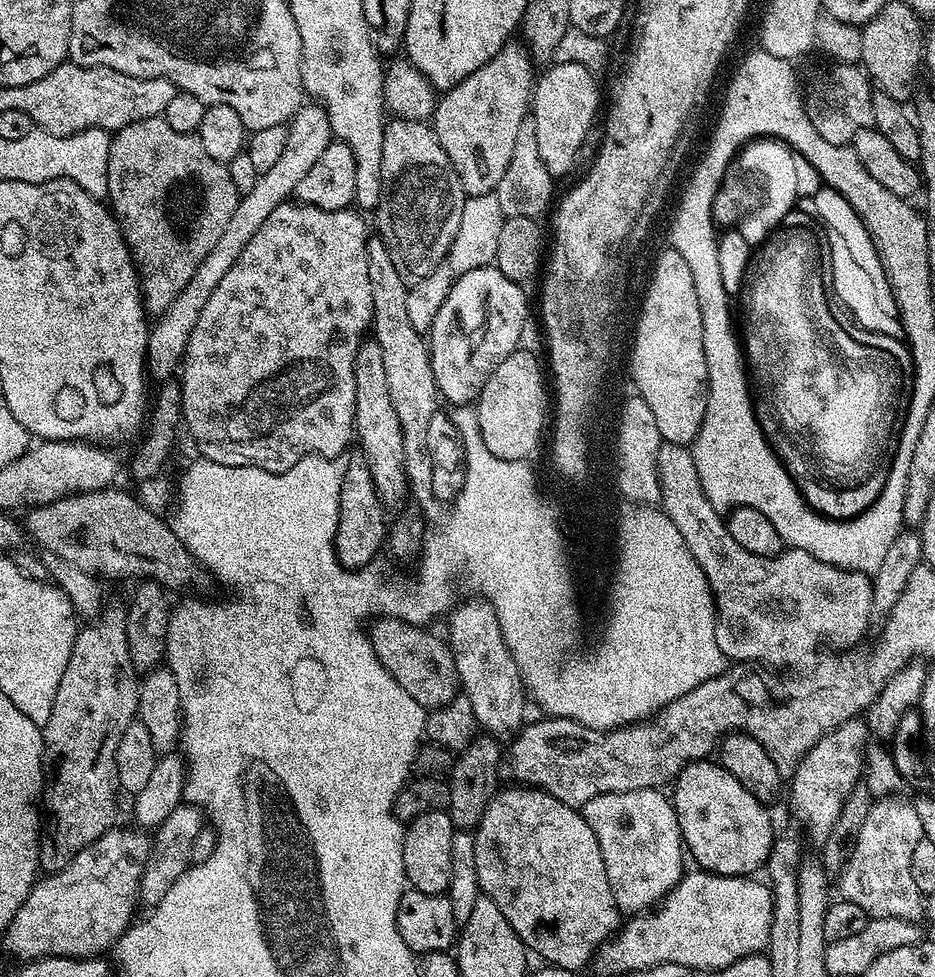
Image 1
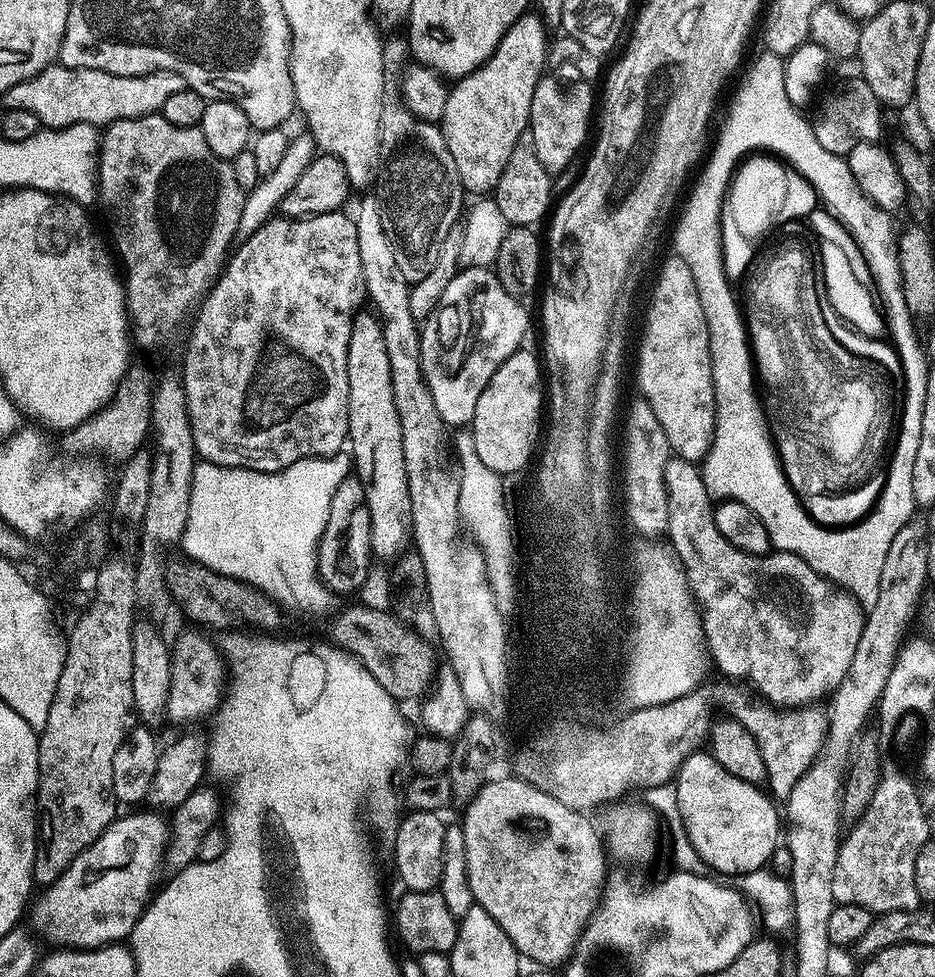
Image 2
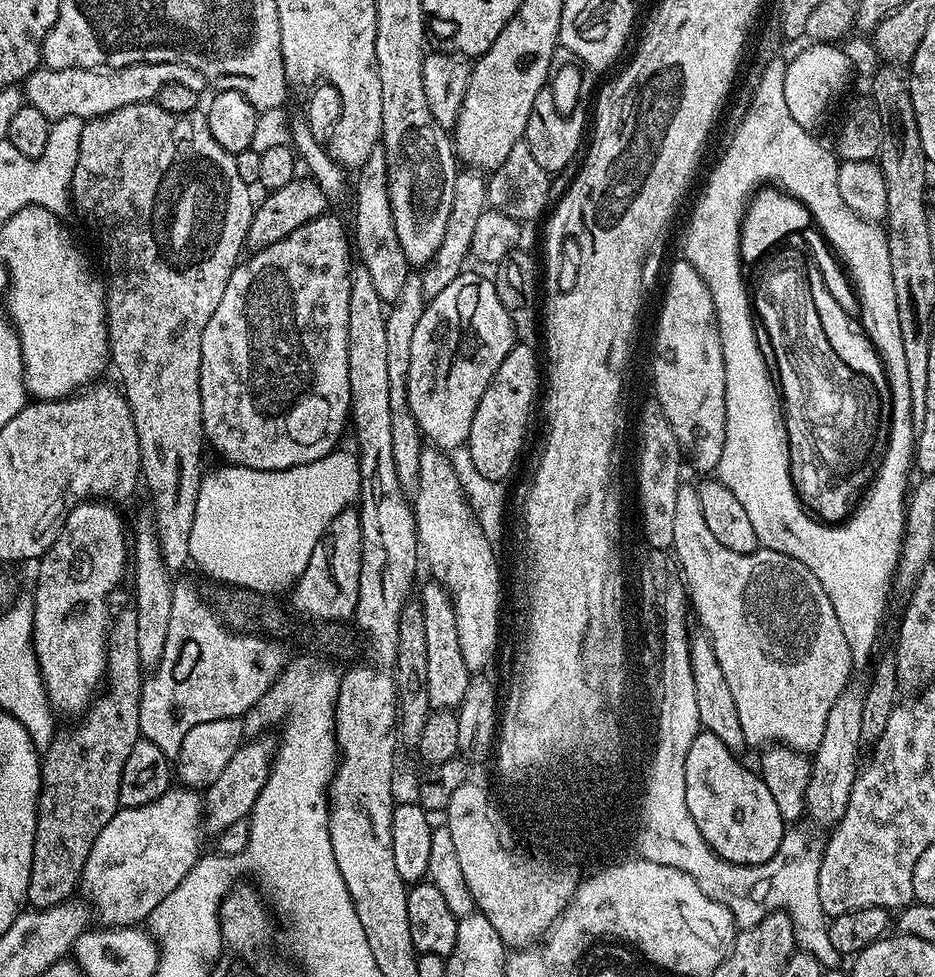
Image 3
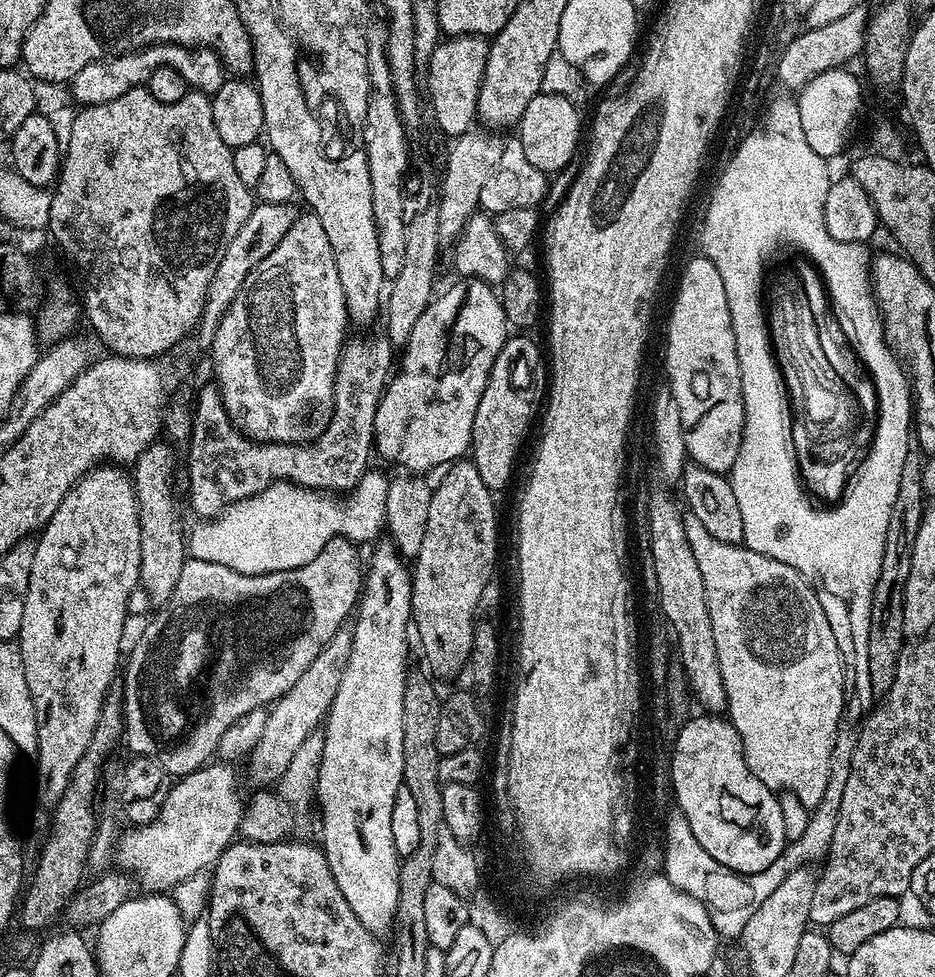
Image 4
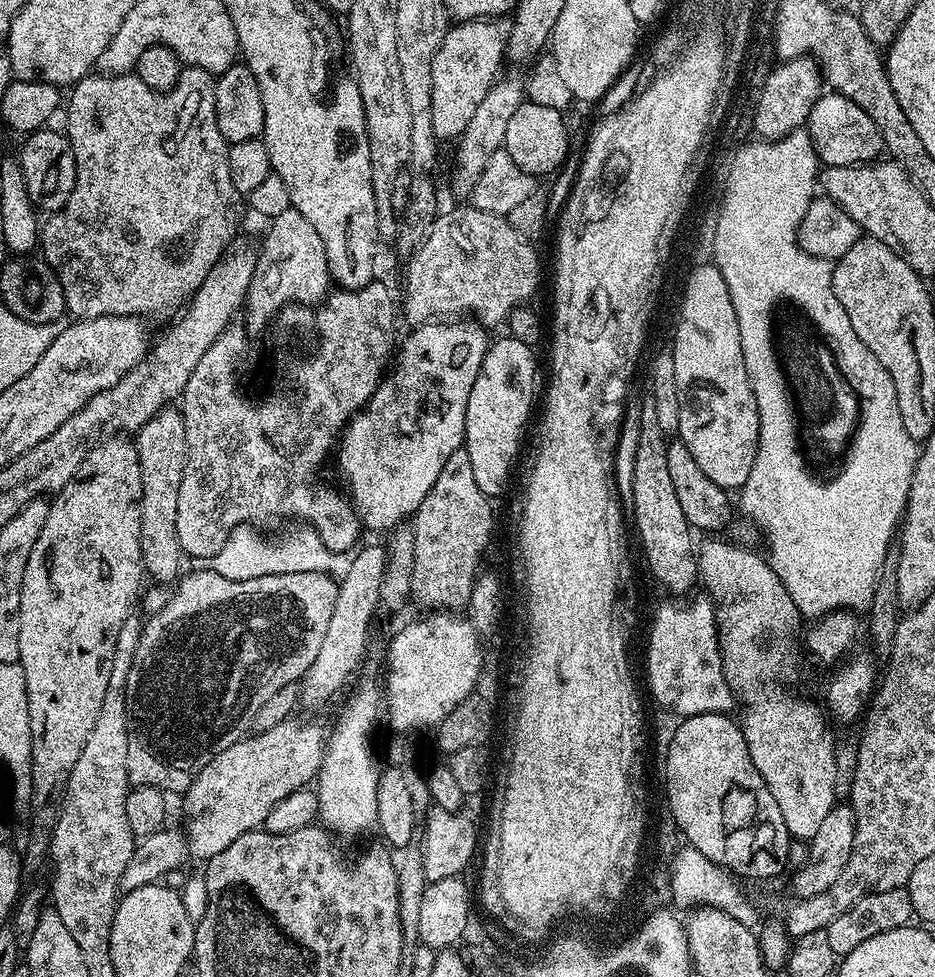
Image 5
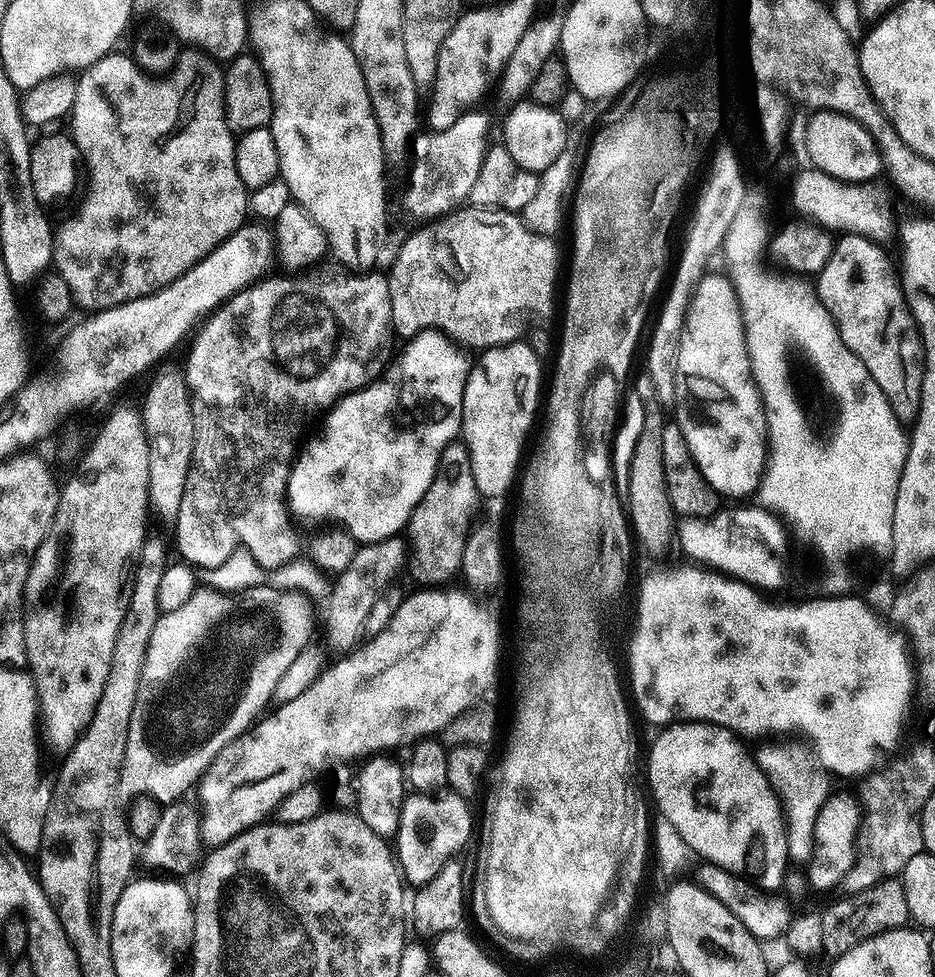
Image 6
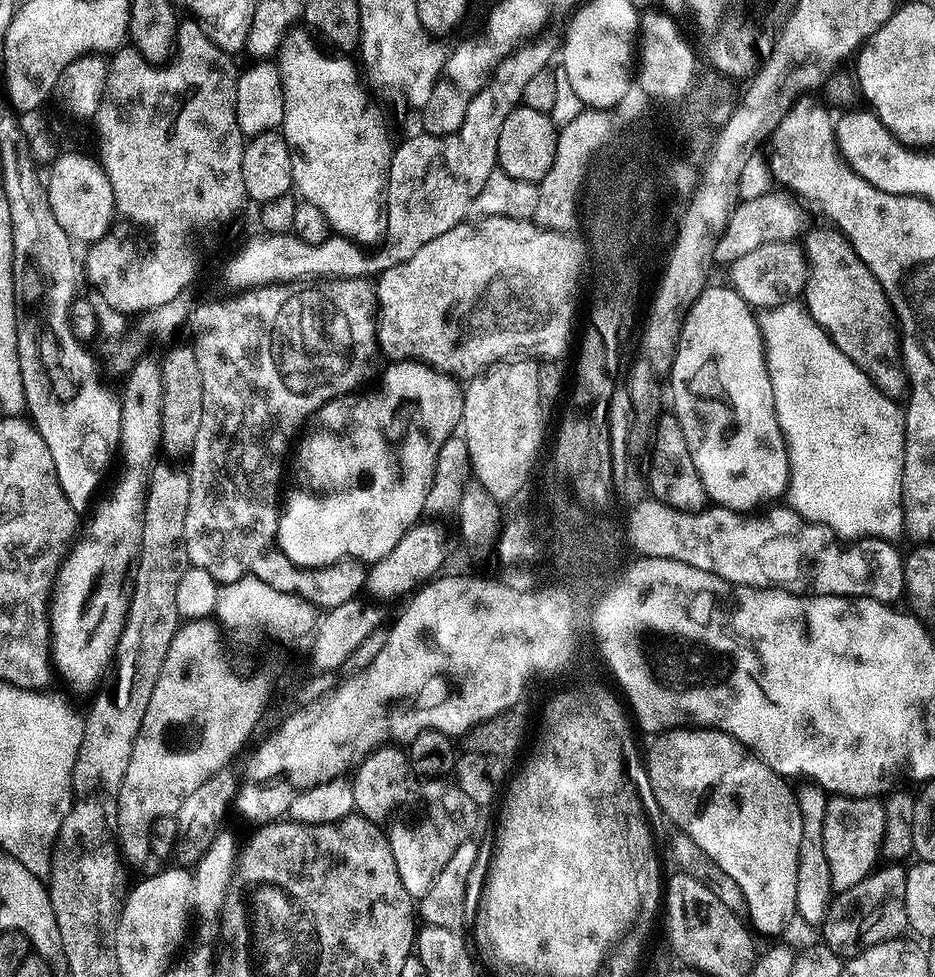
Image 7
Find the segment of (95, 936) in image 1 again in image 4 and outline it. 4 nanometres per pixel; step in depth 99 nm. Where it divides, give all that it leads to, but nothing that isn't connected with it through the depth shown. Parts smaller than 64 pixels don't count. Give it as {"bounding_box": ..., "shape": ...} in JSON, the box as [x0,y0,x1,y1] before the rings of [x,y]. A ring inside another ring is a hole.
{"bounding_box":[114,762,246,894],"shape":[[[209,762],[204,765],[203,768],[199,768],[198,770],[194,770],[190,774],[186,774],[185,776],[179,777],[169,787],[168,793],[166,794],[166,802],[162,802],[162,810],[158,814],[158,818],[154,818],[148,824],[141,824],[139,826],[129,827],[127,830],[128,833],[121,835],[119,839],[117,839],[116,847],[114,849],[114,860],[117,860],[119,867],[123,869],[123,871],[127,872],[129,877],[137,885],[140,884],[145,893],[148,894],[168,894],[177,888],[179,884],[184,884],[191,876],[194,874],[198,874],[199,872],[204,872],[205,870],[211,869],[213,865],[215,865],[216,861],[220,859],[220,855],[228,849],[228,847],[233,844],[233,842],[237,839],[239,830],[240,830],[240,819],[242,818],[242,814],[244,813],[244,807],[246,805],[245,797],[240,797],[240,784],[236,781],[236,772],[231,763],[228,762]]]}

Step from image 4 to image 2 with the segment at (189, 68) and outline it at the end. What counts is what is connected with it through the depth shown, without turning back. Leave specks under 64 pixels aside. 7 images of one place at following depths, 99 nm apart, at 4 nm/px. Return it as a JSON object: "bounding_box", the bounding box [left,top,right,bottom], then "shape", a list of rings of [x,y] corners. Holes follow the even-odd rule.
{"bounding_box":[2,62,186,128],"shape":[[[53,62],[34,78],[18,82],[2,100],[8,108],[30,110],[45,128],[65,128],[71,124],[107,126],[135,116],[150,116],[161,111],[166,98],[186,88],[182,74],[151,72],[145,76],[119,76],[89,68],[67,68]]]}

